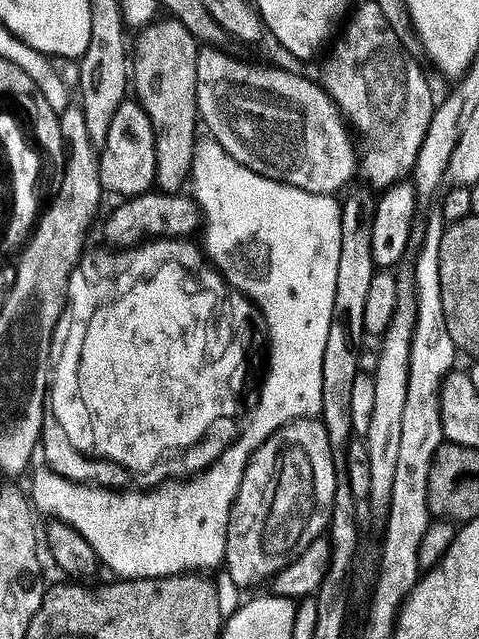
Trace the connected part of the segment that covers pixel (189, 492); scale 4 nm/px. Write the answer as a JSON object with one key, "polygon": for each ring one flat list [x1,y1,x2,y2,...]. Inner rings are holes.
{"polygon":[[212,139,202,140,195,151,193,176,191,178,191,196,197,202,197,208,203,214,203,233,205,231,203,252,206,258,214,266,222,267,221,265,225,265,223,276,228,281,229,287,237,290,238,293,245,294,256,305,258,311,261,312,267,330,267,371,269,367,269,374,264,374,263,384,259,389,261,398,258,399,257,406,254,407,253,414,250,415,249,422,246,423,245,430,241,433,241,438,238,441,236,438,230,444,227,452,213,461,204,471,190,476,186,480,190,480,186,485,180,485,177,479,173,479,170,480,173,481,170,485,161,485,154,493,114,491,112,489,103,489,96,485,81,485,78,481,69,481,66,477,60,477,58,473,53,472,48,467,41,467,41,470,34,475,33,493,31,489,31,501,38,514,46,513,49,516,47,518,56,519,58,522,70,525,94,548,100,564,106,570,109,568,111,572,118,573,118,578,130,581,148,581,159,577,180,577,188,574,190,571,209,571,205,569,213,569,216,565,218,567,224,566,227,539,229,538,229,520,233,514,233,505,237,501,239,487,243,483,243,475,247,471,249,460,253,458,255,451,259,451,259,447,263,447,263,443,267,443,267,439,271,435,275,435,283,427,287,427,293,421,320,418,323,411,323,354,327,352,327,334,331,332,331,315,335,311,336,280,339,279,340,248,342,246,342,202,336,196,324,197,323,195,315,195,314,193,308,193,302,189,296,189,290,185,267,179,263,175,243,167,235,159,231,159,231,155,227,155,227,151,223,151,221,144]]}

